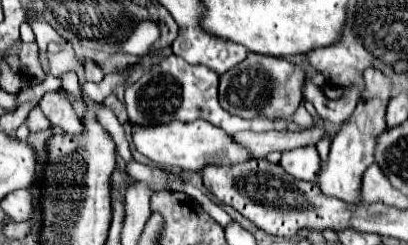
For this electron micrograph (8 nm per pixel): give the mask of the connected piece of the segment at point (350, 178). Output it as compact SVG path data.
M366 69L364 73L366 79L366 91L356 105L352 117L336 131L332 145L330 145L330 155L326 161L326 171L320 173L320 189L328 197L338 197L346 203L362 203L360 201L360 187L362 187L362 173L366 167L374 163L374 145L378 143L380 133L384 133L386 123L384 123L384 111L390 99L390 79L382 77L378 69Z

